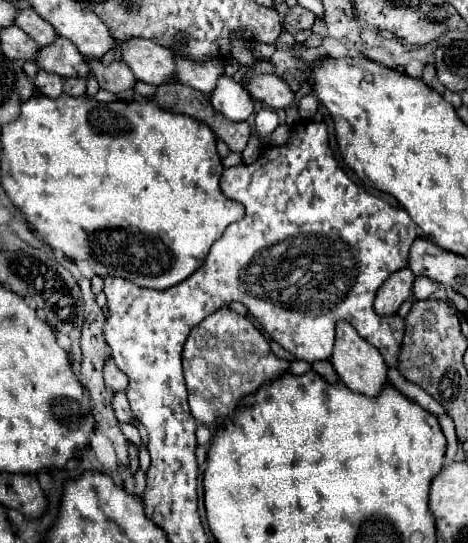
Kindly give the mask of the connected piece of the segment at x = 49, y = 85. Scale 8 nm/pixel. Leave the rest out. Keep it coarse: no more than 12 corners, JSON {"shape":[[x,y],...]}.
{"shape":[[39,70],[35,86],[41,94],[57,98],[63,78]]}

